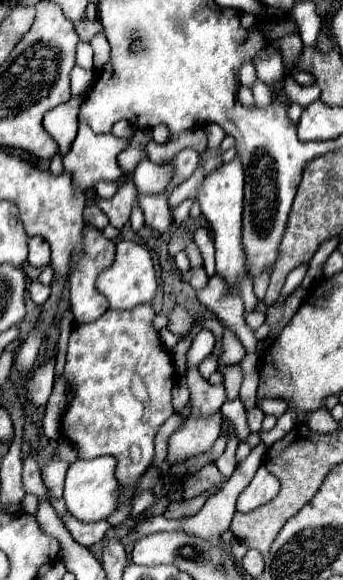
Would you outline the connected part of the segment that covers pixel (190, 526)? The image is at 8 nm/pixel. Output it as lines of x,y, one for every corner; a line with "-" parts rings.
261,442
259,446
255,446
251,450
251,454
239,464
239,468
233,472
233,476
223,484
223,490
219,490
215,496
211,496
205,506
201,508
199,514
195,514
193,518
181,518
181,520
167,520
165,516
153,516
149,520
145,520
141,526
139,526
139,534
141,536
147,536
147,534
155,534
155,532
171,532
171,530
181,530
185,534
195,534
199,538
205,538
205,540
215,540
215,538
221,538
221,534
225,534
229,530
229,524
231,524
231,518
235,514
235,500
237,496
245,490
245,486
251,482
251,478
255,476
255,472
259,470
259,466
263,464
263,454
267,452
267,446

